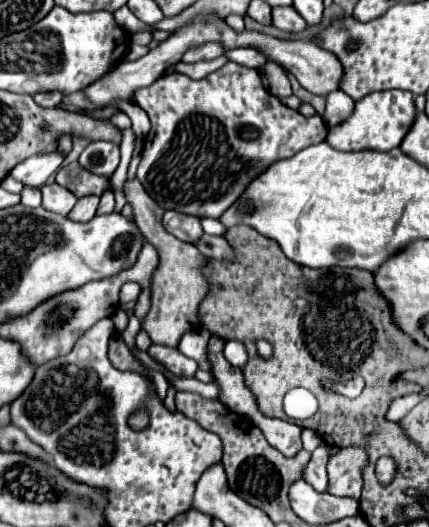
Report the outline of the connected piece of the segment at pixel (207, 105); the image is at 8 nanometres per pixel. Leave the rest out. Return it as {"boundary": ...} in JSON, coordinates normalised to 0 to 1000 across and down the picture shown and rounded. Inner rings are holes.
{"boundary":[[[527,120],[517,131],[462,154],[429,139],[378,142],[350,165],[322,169],[312,192],[354,230],[354,249],[340,260],[331,306],[317,328],[322,343],[378,397],[406,397],[452,412],[513,412],[522,397],[536,397],[536,389],[555,381],[555,370],[569,366],[573,351],[615,328],[620,317],[639,306],[685,298],[685,290],[723,275],[751,271],[765,239],[800,231],[825,211],[825,188],[788,171],[762,182],[753,222],[709,222],[699,211],[667,203],[648,184],[615,169],[601,131],[564,127],[555,120]]]}

